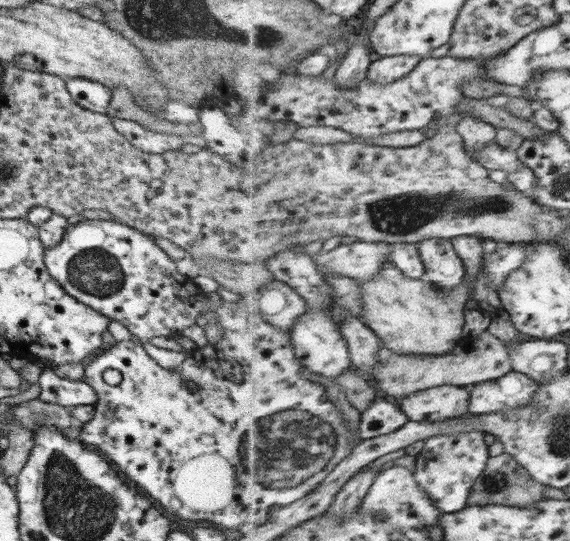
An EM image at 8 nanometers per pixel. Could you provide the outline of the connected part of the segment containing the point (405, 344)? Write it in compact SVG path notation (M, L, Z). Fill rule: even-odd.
M394 262L382 265L382 270L372 280L361 282L363 300L363 313L361 318L365 320L370 329L377 334L383 347L397 354L415 355L443 355L455 351L457 341L463 337L465 331L465 315L463 307L469 301L471 288L466 282L466 272L459 285L453 289L442 290L428 279L415 279L407 277Z

